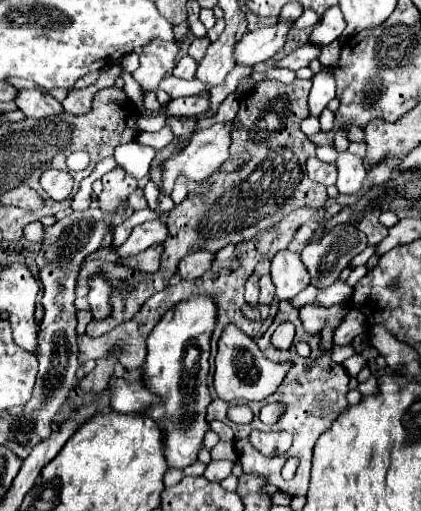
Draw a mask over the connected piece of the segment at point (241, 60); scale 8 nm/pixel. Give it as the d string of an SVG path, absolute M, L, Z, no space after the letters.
M277 23L275 27L249 31L233 49L233 59L237 65L255 67L257 63L269 61L285 45L291 23Z

